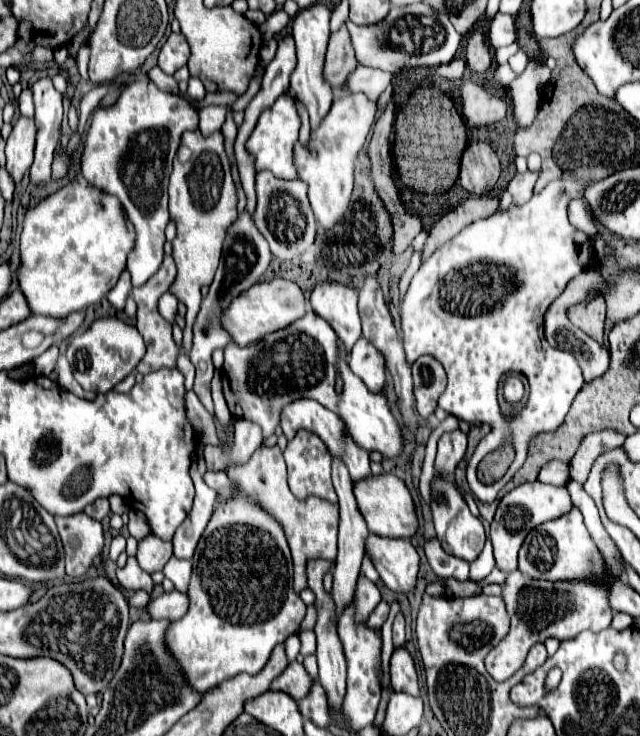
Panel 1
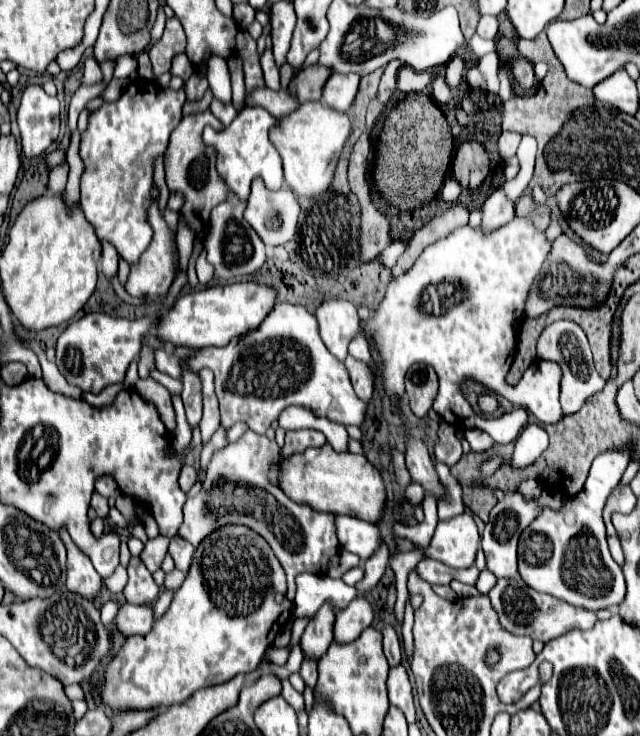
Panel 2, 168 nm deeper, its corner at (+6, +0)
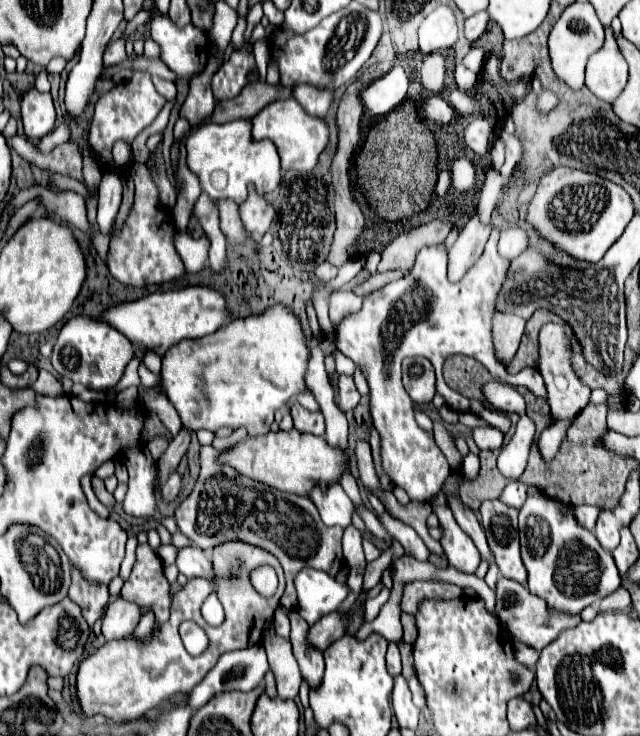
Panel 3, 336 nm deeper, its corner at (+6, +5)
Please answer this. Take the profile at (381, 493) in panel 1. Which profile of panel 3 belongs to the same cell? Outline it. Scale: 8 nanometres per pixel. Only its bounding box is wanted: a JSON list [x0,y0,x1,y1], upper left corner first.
[221,430,349,496]

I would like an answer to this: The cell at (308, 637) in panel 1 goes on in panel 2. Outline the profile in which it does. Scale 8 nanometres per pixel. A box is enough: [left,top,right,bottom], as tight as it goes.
[299,659,317,687]

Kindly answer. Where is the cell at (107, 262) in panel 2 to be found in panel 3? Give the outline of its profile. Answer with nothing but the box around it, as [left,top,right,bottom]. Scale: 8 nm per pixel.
[97,174,123,234]

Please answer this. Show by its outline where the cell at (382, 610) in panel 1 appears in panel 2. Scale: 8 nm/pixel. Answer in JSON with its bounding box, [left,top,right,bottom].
[333,597,374,643]

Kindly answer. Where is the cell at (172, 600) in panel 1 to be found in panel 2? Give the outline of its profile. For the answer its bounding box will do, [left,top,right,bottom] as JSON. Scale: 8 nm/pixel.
[115,603,153,635]

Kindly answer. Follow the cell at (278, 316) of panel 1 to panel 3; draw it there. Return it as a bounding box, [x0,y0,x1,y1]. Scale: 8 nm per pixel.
[103,286,231,356]

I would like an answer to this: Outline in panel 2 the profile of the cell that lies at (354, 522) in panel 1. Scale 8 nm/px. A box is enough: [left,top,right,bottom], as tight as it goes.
[301,605,335,661]

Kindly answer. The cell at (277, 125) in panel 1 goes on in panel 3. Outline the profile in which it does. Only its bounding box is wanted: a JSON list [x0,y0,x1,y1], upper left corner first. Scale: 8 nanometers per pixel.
[187,120,281,204]

